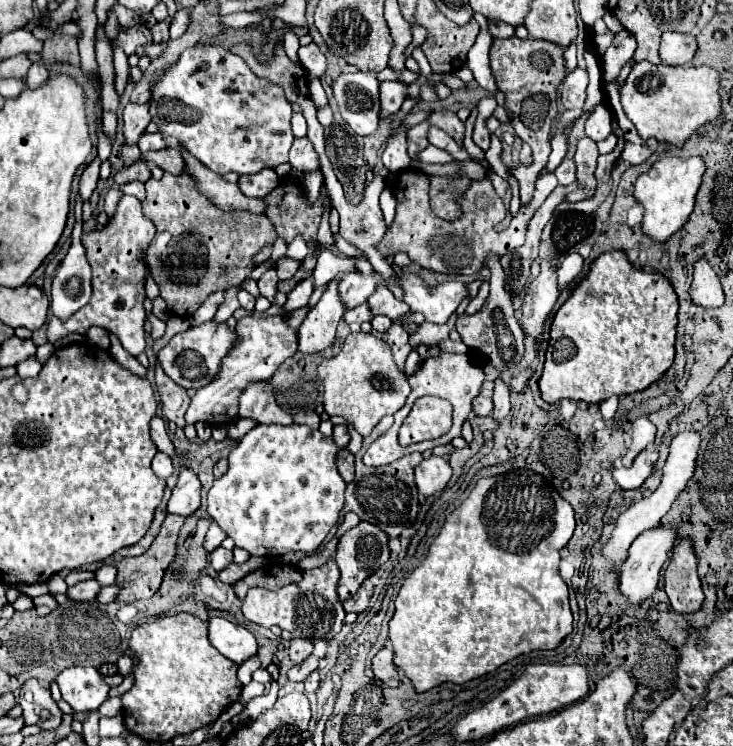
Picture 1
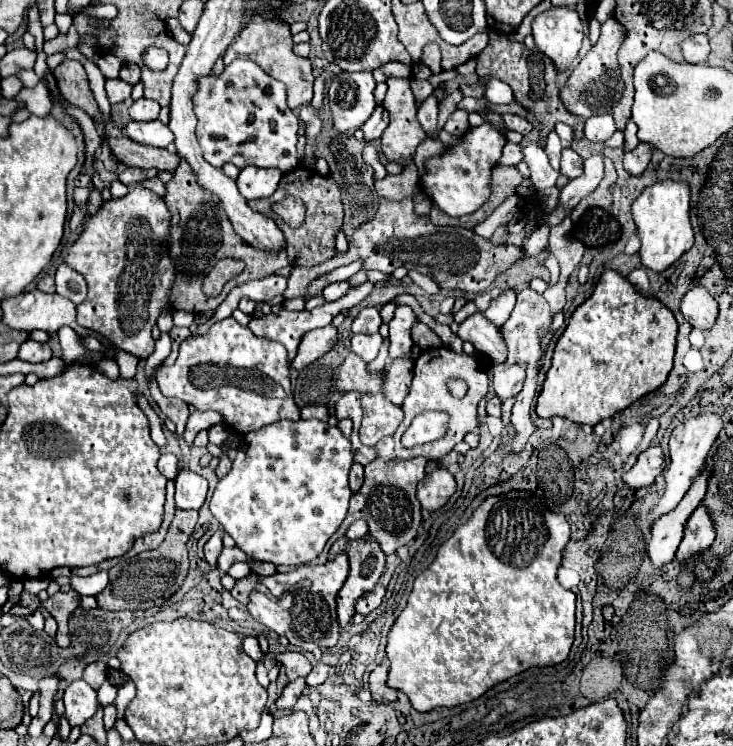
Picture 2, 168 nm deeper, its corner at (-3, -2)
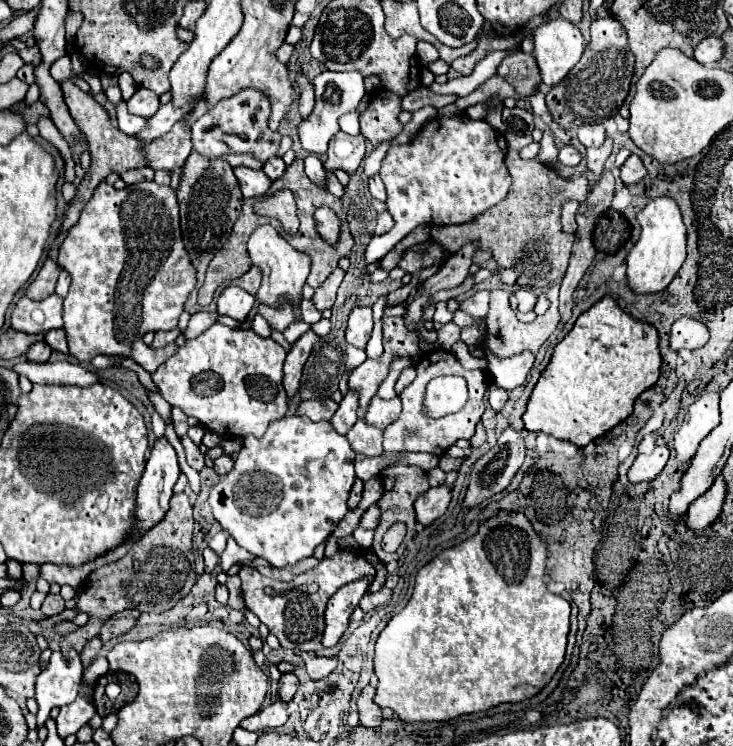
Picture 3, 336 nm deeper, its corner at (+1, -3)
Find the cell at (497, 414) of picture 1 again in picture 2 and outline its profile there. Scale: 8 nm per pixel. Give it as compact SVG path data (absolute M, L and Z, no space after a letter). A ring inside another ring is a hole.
M507 363L495 365L495 373L493 373L495 395L501 401L515 397L521 391L523 379L525 379L525 365L511 365L511 367Z

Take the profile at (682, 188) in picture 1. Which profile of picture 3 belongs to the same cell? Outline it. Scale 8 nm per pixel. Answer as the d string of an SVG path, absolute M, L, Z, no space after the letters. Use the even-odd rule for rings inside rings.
M655 198L637 214L637 222L641 224L641 240L625 258L627 286L635 294L663 292L685 262L685 224L679 206L673 198Z

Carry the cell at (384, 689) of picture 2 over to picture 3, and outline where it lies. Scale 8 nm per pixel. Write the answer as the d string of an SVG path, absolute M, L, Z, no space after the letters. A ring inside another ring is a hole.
M367 686L361 690L357 698L357 710L359 710L359 724L365 728L375 728L383 720L383 710L373 702L375 688Z

